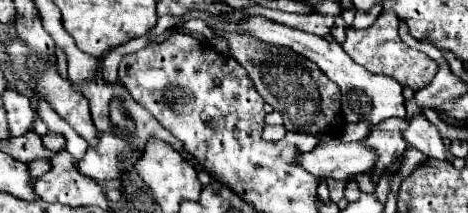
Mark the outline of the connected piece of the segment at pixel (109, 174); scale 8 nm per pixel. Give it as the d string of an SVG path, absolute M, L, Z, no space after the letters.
M100 134L100 142L96 148L88 148L86 156L78 162L80 172L90 176L96 182L108 182L122 174L120 156L128 156L130 146L124 138L112 134Z

